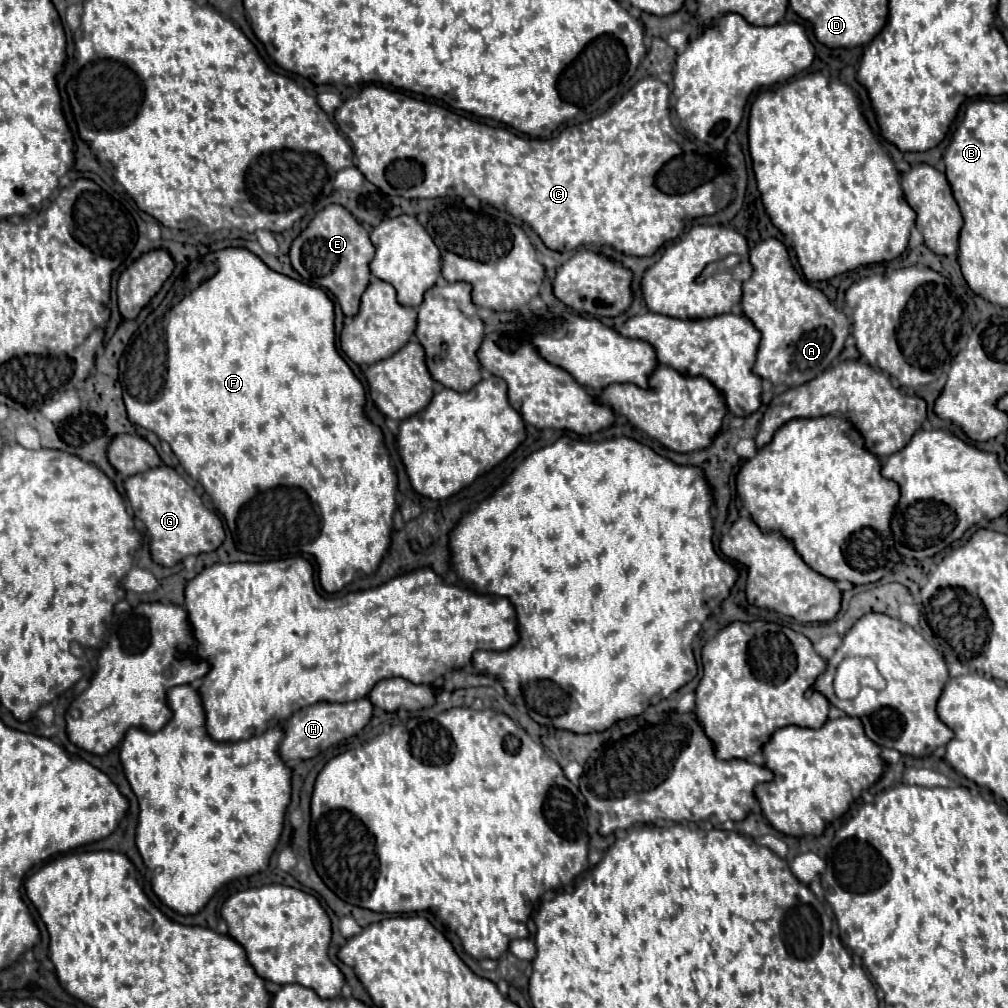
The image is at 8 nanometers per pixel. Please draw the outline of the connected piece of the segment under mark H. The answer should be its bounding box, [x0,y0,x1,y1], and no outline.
[279,699,373,763]

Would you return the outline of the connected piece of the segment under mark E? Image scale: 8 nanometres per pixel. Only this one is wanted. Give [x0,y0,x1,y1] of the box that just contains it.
[289,205,375,317]

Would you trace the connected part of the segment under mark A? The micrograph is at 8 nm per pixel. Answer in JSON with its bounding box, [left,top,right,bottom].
[743,239,849,389]

